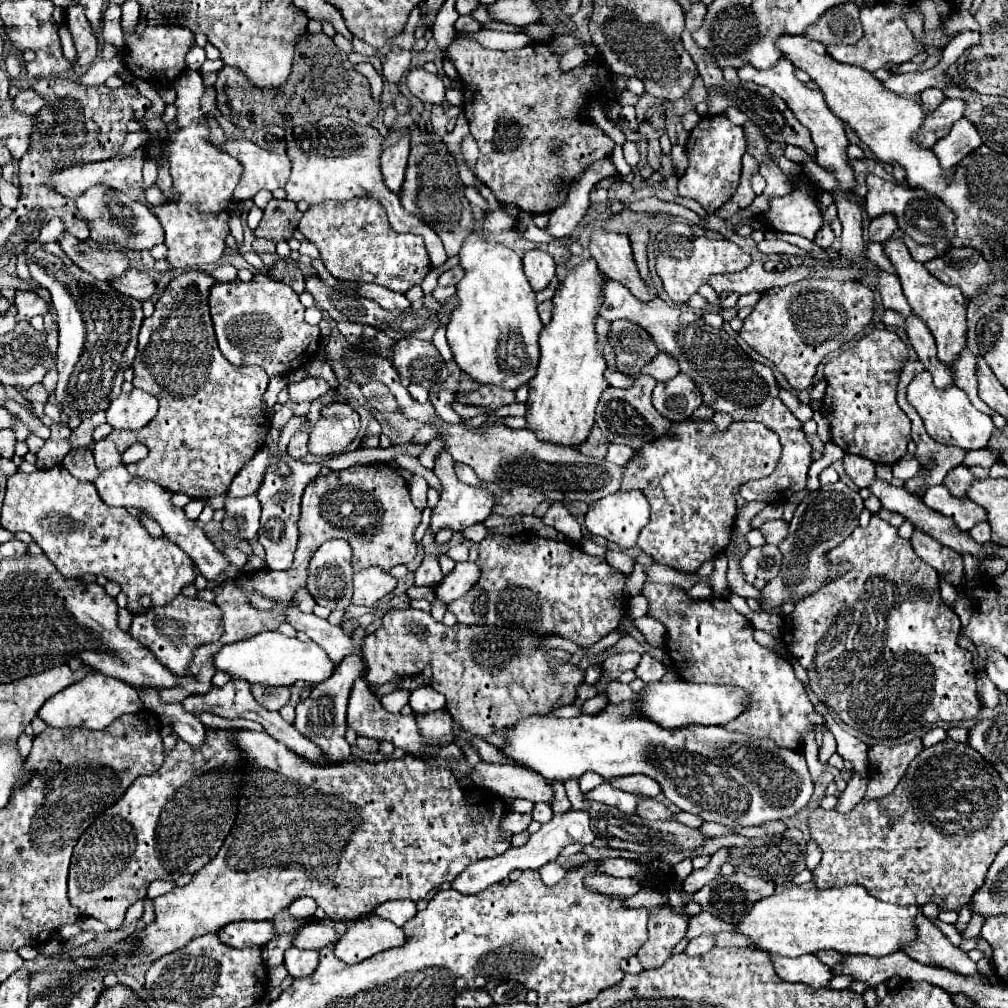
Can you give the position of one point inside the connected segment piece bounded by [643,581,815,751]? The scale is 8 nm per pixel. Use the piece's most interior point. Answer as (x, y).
(708, 641)

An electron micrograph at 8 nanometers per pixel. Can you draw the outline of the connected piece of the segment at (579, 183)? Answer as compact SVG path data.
M605 157L603 161L593 161L583 175L573 179L567 201L549 213L549 223L547 223L545 231L551 237L569 237L575 231L575 227L579 225L579 221L583 219L583 215L587 213L591 189L601 179L615 175L615 173L617 173L617 169L615 169L611 157Z

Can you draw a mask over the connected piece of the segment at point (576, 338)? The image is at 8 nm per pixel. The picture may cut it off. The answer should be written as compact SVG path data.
M587 259L575 265L555 291L553 317L539 335L541 357L537 375L529 381L531 395L525 403L527 429L543 441L571 447L581 445L593 427L595 407L603 391L609 387L605 379L607 363L603 353L597 349L599 337L595 333L595 319L603 305L603 287L603 273L595 259Z

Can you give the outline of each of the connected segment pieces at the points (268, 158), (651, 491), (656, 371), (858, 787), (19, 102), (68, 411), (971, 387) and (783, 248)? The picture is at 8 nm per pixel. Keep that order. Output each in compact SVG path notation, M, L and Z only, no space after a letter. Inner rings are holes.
M225 139L221 145L215 147L233 155L243 165L243 175L233 193L235 201L253 199L259 189L275 191L279 187L285 187L291 171L287 155L277 155L261 149L249 139Z
M711 421L675 423L675 435L671 435L671 439L659 439L659 443L643 447L643 451L637 451L635 459L625 465L627 475L623 475L621 489L639 489L651 507L651 519L643 527L637 541L641 551L647 553L655 563L673 567L677 571L697 571L707 559L715 559L717 555L725 553L737 513L737 505L731 495L733 489L749 479L771 475L779 461L779 451L779 437L755 421L731 423L727 431L717 431Z
M657 353L655 359L651 359L647 365L643 365L643 369L639 371L639 375L649 375L657 381L669 381L677 373L679 373L677 361L665 353Z
M853 773L851 781L847 783L847 789L839 795L839 803L837 803L835 809L841 811L841 813L851 811L863 799L865 789L867 789L867 777L859 775L859 773Z
M23 89L15 99L13 99L13 107L15 111L23 111L29 115L35 115L37 111L41 111L45 107L45 99L35 93L33 89Z
M31 241L23 255L31 277L51 293L51 303L57 311L59 381L55 397L61 411L67 417L83 417L93 415L95 411L105 411L121 393L121 385L125 381L123 373L133 365L137 355L137 335L143 323L141 301L121 295L109 283L79 269L63 253L57 241Z
M965 347L965 349L961 351L961 355L957 357L957 361L951 363L951 371L953 371L953 377L955 377L955 385L957 385L959 389L963 389L963 391L969 395L971 403L973 403L975 407L979 407L979 411L983 411L983 413L989 415L991 409L989 409L989 407L981 401L981 397L977 395L975 355L971 353L969 347Z
M773 239L773 241L761 241L759 245L759 251L761 253L767 253L767 255L799 255L799 257L809 257L807 251L795 247L795 245L789 245L787 241L779 241L779 239Z

